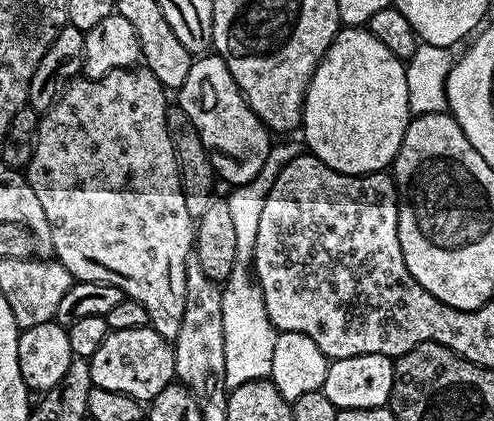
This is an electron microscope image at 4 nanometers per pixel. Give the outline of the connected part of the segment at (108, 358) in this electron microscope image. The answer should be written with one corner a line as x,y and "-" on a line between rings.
151,326
110,331
88,360
95,387
115,389
115,393
127,393
127,397
142,401
153,400
167,384
174,382
177,373
172,342

